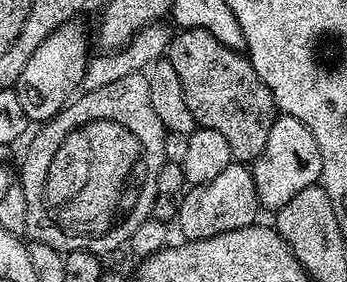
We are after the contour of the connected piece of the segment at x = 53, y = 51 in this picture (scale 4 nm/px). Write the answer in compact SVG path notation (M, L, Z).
M77 21L68 22L56 32L52 32L52 36L48 36L48 40L44 40L44 44L40 44L36 52L32 52L28 64L24 64L24 72L20 72L16 89L20 96L20 104L31 123L49 122L51 118L66 109L82 85L92 51L90 51L90 42L86 39L85 28L78 25Z

